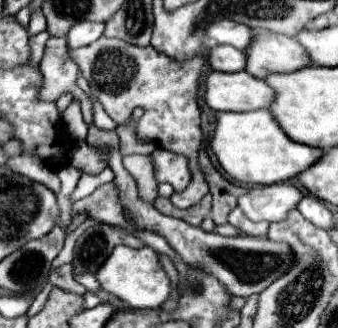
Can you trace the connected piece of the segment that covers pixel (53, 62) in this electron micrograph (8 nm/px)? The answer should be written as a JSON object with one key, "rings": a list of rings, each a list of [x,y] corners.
{"rings":[[[50,37],[46,41],[46,51],[42,59],[44,85],[40,89],[40,99],[52,101],[52,95],[70,91],[82,103],[82,115],[86,125],[92,125],[94,123],[92,99],[76,85],[76,77],[80,71],[78,71],[78,65],[70,59],[68,51],[70,47],[64,37]]]}

